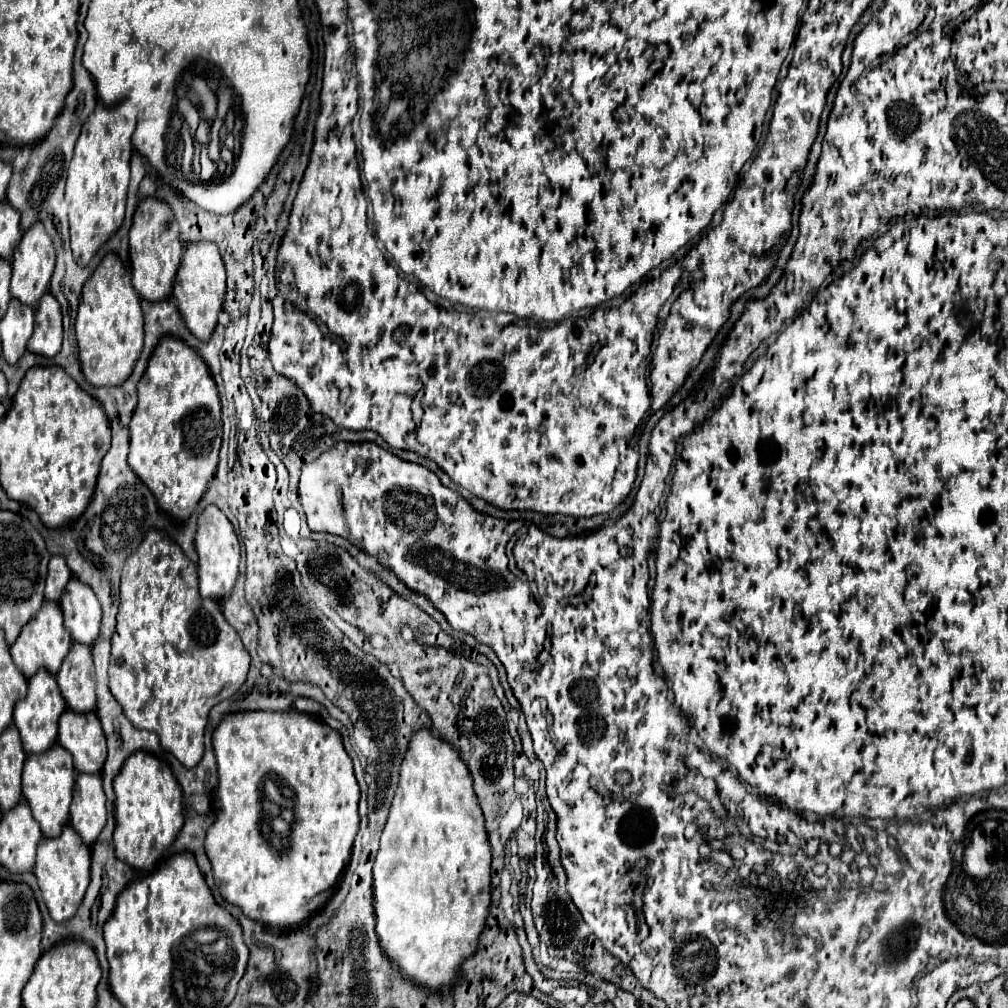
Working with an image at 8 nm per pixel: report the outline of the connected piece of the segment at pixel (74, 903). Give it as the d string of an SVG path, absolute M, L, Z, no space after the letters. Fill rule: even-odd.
M69 823L61 829L59 837L41 839L33 873L39 881L43 899L47 903L53 921L63 923L75 915L89 885L89 865L91 865L91 849L85 847L85 843L81 843L81 837L73 831L73 827L69 827Z

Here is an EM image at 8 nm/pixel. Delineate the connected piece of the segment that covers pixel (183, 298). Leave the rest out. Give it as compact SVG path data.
M197 241L197 243L187 245L181 259L181 267L175 275L173 299L177 303L179 313L185 319L187 329L199 341L207 341L217 325L217 313L221 311L223 299L225 299L225 267L223 267L223 259L215 243Z

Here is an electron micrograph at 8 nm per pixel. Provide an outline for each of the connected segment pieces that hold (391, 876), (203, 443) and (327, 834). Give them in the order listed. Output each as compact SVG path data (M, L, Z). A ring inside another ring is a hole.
M429 729L417 731L413 739L409 741L409 751L405 751L405 759L401 763L401 777L399 785L389 809L389 817L381 835L381 847L375 859L375 869L373 869L373 895L375 895L375 911L377 911L377 935L381 939L381 945L389 959L415 983L425 985L433 991L439 991L443 985L453 985L455 979L459 977L459 967L461 963L475 951L477 947L477 937L483 931L485 917L489 911L489 891L491 891L491 851L489 851L489 841L485 835L485 825L483 825L483 813L477 803L477 795L473 793L473 779L469 775L467 765L461 761L459 751L445 739L435 737Z
M163 335L159 339L147 363L145 375L137 385L137 407L129 425L129 433L131 433L129 449L131 469L153 491L163 511L171 513L181 521L187 521L215 473L223 423L221 423L221 403L213 375L205 361L199 357L199 353L193 347L189 347L183 339L173 335Z
M237 711L223 715L221 723L217 725L213 733L213 751L217 759L217 773L219 773L219 785L217 785L217 815L215 823L207 831L205 841L205 853L213 865L213 877L219 887L221 897L237 905L249 919L265 923L265 925L299 925L307 921L317 909L323 907L323 903L337 891L337 883L341 879L343 869L349 863L353 839L359 829L359 815L357 815L357 803L359 803L359 785L353 773L351 759L343 747L343 739L337 731L333 731L329 725L315 721L307 713L299 711Z

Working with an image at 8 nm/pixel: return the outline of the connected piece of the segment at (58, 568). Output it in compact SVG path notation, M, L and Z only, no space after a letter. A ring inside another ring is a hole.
M53 555L47 567L47 585L45 585L45 599L47 601L59 601L67 581L71 579L71 571L65 563L65 557Z

